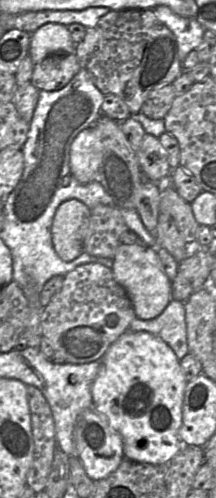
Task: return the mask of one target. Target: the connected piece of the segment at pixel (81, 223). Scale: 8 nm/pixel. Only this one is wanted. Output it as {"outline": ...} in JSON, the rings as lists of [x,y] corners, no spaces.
{"outline":[[[76,199],[67,200],[57,208],[51,238],[54,250],[62,261],[71,262],[84,252],[84,230],[89,218],[89,208]]]}

